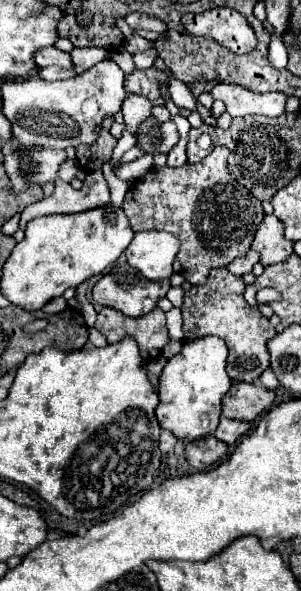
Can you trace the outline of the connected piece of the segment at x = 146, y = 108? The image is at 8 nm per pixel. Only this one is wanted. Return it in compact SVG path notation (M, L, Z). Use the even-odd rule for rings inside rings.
M128 94L122 103L121 112L124 118L124 124L127 131L136 132L136 126L152 114L154 104L142 96L142 94Z

